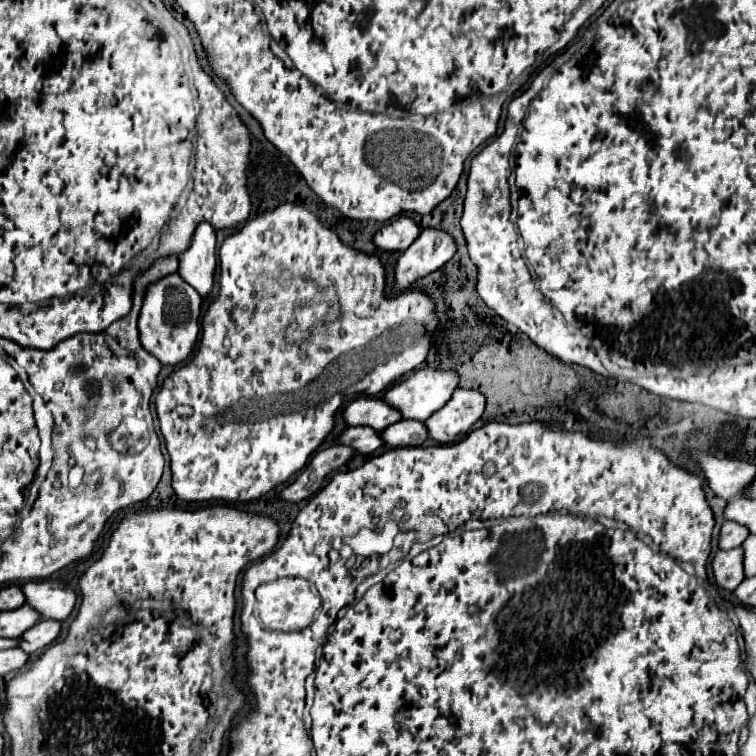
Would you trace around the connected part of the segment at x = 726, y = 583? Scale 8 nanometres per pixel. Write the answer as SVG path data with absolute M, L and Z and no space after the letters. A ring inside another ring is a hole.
M741 547L729 551L717 551L713 557L715 583L727 591L735 591L743 577L743 553Z

